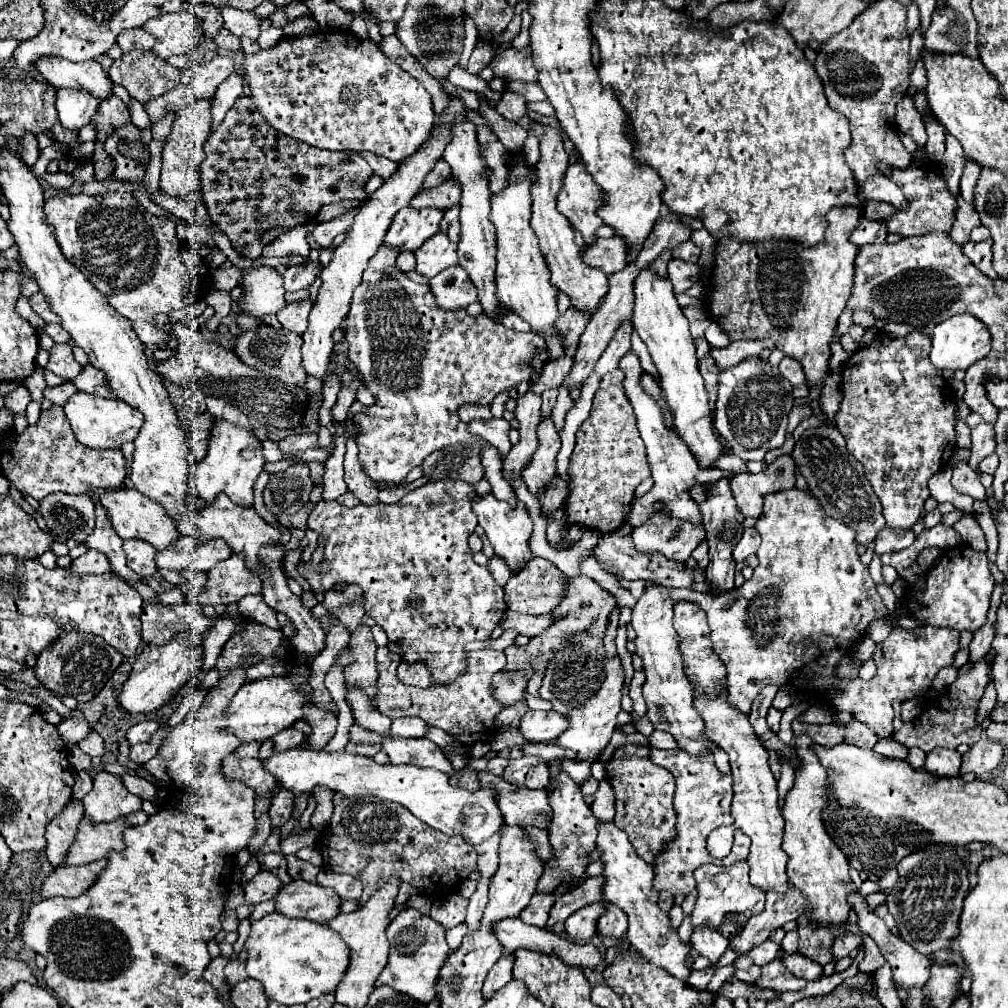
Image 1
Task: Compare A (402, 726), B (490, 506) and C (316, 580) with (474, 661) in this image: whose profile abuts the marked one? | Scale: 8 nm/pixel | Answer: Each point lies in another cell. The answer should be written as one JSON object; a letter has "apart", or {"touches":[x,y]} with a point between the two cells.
{"A":{"touches":[413,716]},"B":"apart","C":{"touches":[458,676]}}

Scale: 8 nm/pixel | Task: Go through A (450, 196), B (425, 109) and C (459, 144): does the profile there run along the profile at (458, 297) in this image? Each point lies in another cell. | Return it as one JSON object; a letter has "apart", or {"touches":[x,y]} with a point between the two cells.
{"A":"apart","B":"apart","C":{"touches":[470,279]}}

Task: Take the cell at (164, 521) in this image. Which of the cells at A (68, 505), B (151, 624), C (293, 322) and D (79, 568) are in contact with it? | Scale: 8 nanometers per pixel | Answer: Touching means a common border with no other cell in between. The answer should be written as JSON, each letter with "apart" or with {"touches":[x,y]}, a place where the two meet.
{"A":{"touches":[90,498]},"B":"apart","C":"apart","D":"apart"}

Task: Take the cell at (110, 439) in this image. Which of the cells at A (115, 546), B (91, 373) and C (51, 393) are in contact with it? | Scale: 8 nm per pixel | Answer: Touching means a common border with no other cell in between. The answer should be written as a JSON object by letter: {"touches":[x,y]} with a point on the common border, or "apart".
{"A":"apart","B":{"touches":[95,394]},"C":{"touches":[69,397]}}

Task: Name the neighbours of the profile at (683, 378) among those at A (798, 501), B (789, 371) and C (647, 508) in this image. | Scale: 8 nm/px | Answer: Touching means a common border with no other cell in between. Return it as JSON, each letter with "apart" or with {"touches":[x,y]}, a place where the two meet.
{"A":"apart","B":"apart","C":{"touches":[689,451]}}

